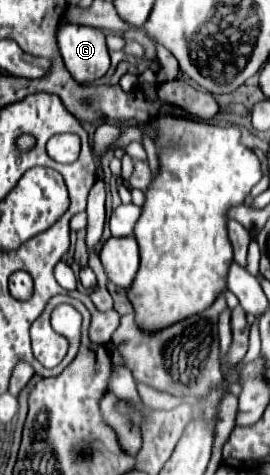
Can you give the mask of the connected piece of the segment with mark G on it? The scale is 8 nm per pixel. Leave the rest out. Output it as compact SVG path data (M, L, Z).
M64 23L58 29L58 47L70 75L78 83L92 83L110 67L104 33L94 27Z

